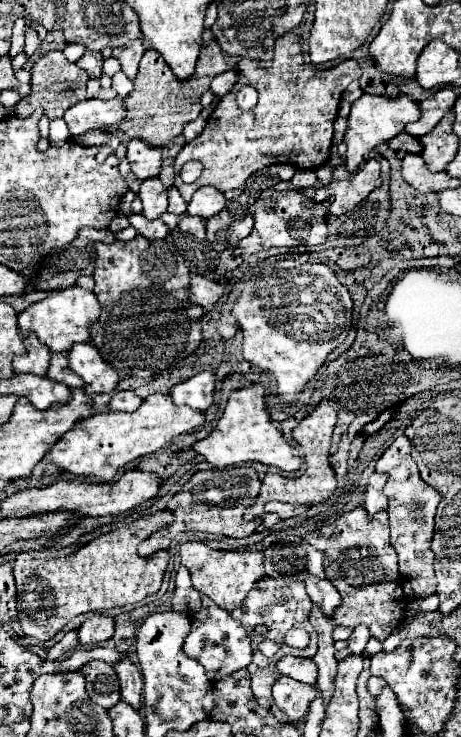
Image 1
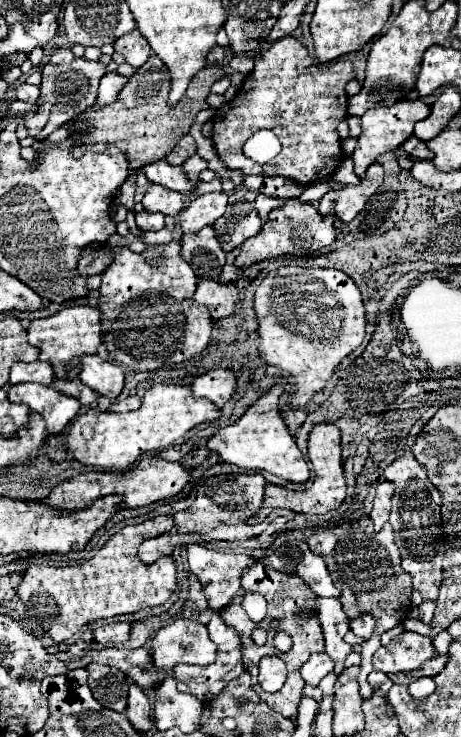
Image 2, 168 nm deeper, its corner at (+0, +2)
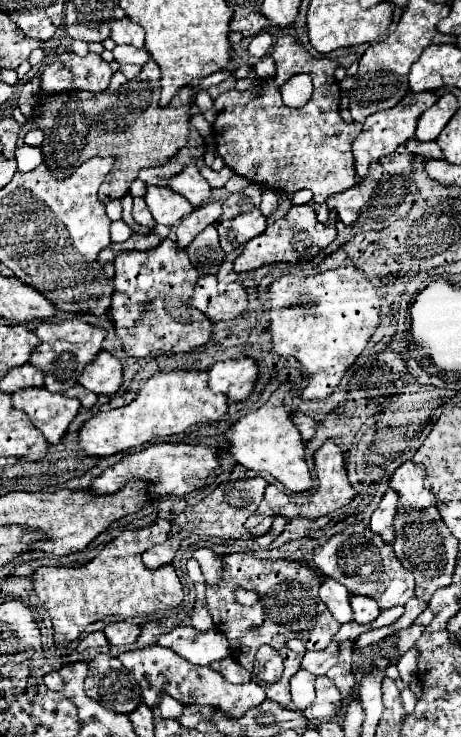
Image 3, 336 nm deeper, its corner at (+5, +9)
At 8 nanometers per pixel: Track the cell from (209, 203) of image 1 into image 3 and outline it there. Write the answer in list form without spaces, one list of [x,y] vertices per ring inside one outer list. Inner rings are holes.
[[[210,200],[210,202],[206,202],[206,206],[194,210],[194,212],[188,214],[186,218],[182,218],[180,226],[176,228],[176,236],[178,236],[176,244],[180,246],[180,250],[184,250],[186,246],[190,246],[190,242],[192,242],[206,226],[218,222],[220,214],[222,214],[222,206],[220,206],[218,202],[214,202],[214,200]]]

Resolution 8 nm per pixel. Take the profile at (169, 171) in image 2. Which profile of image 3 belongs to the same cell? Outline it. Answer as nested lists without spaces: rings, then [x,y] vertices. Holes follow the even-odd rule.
[[[196,164],[186,166],[178,176],[170,178],[170,188],[174,192],[182,194],[184,198],[188,198],[194,208],[200,208],[212,196],[212,188],[210,188],[208,180],[200,174]]]

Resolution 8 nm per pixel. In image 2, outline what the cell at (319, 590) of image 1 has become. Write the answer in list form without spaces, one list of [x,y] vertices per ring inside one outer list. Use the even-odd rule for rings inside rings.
[[[317,597],[315,607],[325,633],[325,653],[335,661],[333,671],[339,675],[343,671],[345,657],[353,651],[353,647],[343,641],[343,635],[349,631],[349,617],[343,613],[337,597]]]

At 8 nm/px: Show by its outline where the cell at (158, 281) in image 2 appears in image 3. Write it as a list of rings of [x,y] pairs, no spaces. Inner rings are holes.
[[[166,238],[158,248],[146,252],[124,252],[114,260],[114,296],[110,316],[116,326],[116,336],[128,356],[144,358],[150,352],[192,352],[204,346],[212,336],[212,322],[188,304],[198,282],[188,254]]]

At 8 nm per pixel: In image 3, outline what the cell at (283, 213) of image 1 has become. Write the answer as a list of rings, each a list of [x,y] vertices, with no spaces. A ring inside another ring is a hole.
[[[310,204],[304,206],[292,206],[286,218],[276,220],[266,228],[264,234],[258,238],[252,238],[246,246],[242,256],[236,258],[234,270],[240,272],[250,272],[256,268],[262,268],[266,264],[274,262],[304,262],[312,260],[324,246],[328,246],[336,238],[336,228],[332,224],[322,224],[316,220],[316,212],[312,210]]]

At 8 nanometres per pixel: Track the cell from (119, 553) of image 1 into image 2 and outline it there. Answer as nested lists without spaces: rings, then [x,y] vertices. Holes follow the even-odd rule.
[[[159,515],[145,523],[123,527],[97,551],[97,555],[93,559],[87,559],[85,563],[69,565],[69,567],[29,563],[27,571],[23,573],[23,579],[19,583],[19,597],[25,605],[27,619],[37,621],[55,643],[63,643],[71,635],[75,635],[85,623],[89,623],[93,619],[107,619],[107,617],[115,617],[121,613],[133,613],[133,611],[145,609],[145,607],[155,607],[155,605],[165,603],[175,589],[175,561],[171,557],[161,557],[159,561],[155,561],[155,565],[145,565],[137,557],[137,549],[143,539],[163,535],[163,533],[171,531],[171,527],[173,527],[173,519]]]

